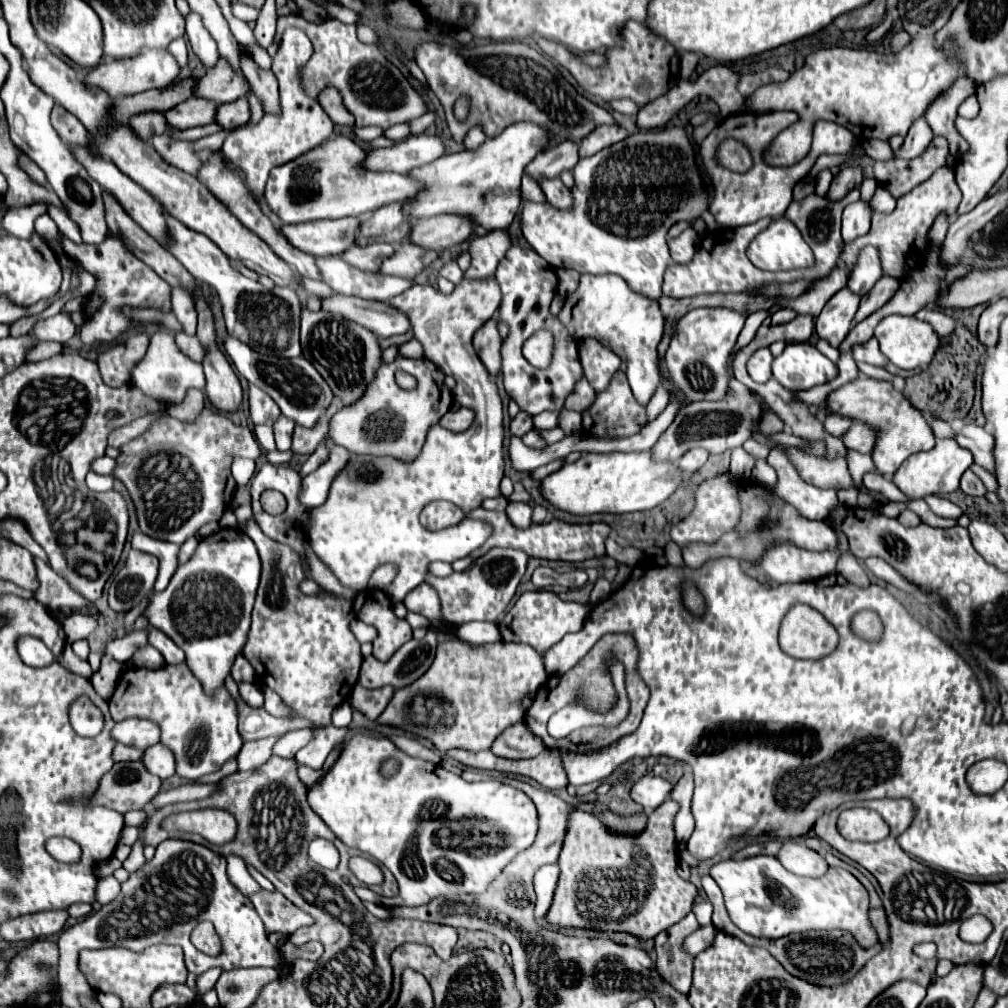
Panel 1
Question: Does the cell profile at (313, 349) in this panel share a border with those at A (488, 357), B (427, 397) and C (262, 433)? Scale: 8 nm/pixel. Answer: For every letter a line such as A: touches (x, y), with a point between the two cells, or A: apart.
A: apart
B: touches (365, 388)
C: apart

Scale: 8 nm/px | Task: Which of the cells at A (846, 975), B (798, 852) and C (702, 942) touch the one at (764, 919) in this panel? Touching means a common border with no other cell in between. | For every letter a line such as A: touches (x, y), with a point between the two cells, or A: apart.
A: touches (790, 933)
B: touches (796, 873)
C: apart

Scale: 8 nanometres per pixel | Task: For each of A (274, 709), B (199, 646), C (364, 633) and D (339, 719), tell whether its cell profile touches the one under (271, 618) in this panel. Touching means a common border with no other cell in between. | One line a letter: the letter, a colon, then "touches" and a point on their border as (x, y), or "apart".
A: touches (280, 699)
B: touches (258, 583)
C: touches (353, 632)
D: touches (331, 716)

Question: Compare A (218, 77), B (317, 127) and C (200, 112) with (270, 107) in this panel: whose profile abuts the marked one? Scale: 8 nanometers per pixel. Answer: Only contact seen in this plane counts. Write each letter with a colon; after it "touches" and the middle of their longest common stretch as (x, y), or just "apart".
A: touches (246, 80)
B: touches (279, 95)
C: apart

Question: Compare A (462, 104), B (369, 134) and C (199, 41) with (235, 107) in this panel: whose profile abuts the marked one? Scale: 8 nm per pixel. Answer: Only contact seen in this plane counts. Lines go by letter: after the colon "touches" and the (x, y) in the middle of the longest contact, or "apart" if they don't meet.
A: apart
B: apart
C: apart

